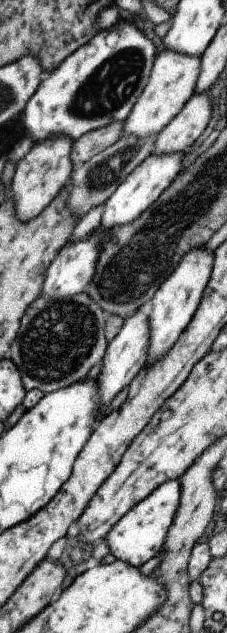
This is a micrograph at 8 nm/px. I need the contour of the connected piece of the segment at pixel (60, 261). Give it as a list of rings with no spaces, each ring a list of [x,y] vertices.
[[[99,225],[96,230],[88,234],[86,240],[67,241],[64,244],[64,247],[56,254],[56,257],[45,271],[45,278],[42,282],[42,289],[40,290],[40,296],[44,300],[62,300],[62,298],[84,291],[84,288],[92,280],[96,258],[99,258],[100,240],[102,240],[104,232],[106,230]]]

